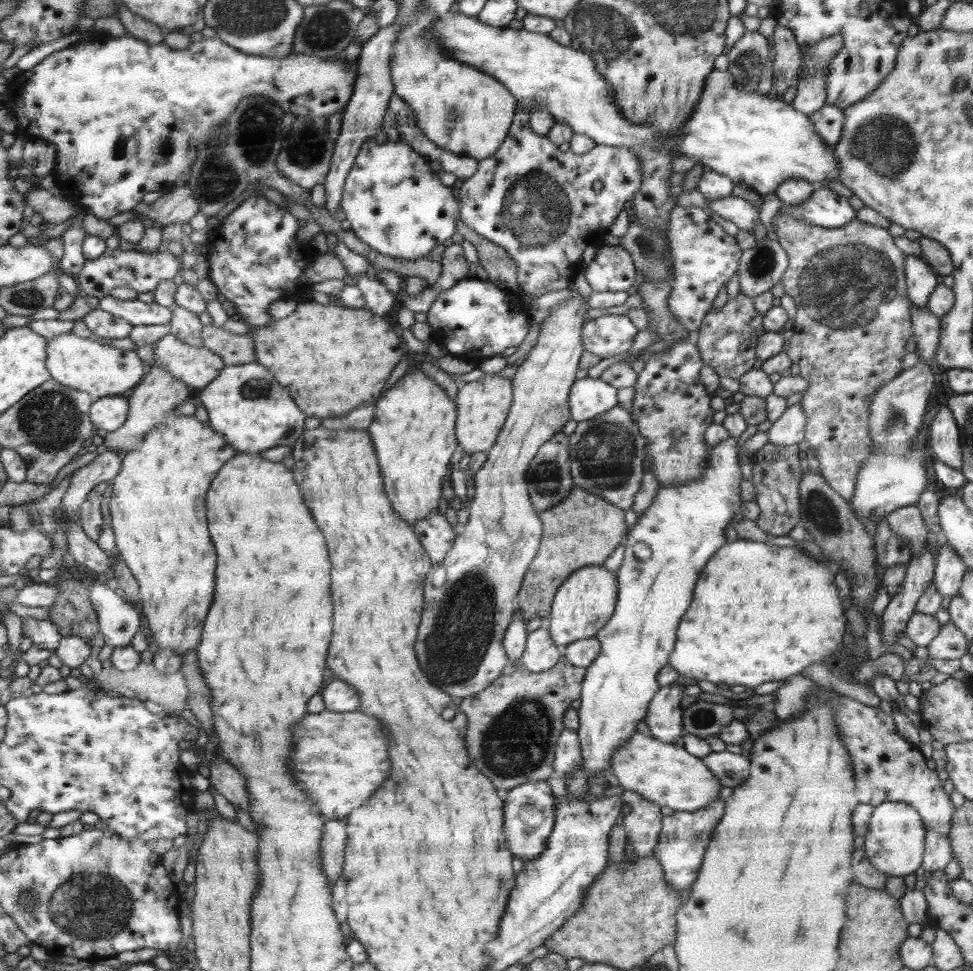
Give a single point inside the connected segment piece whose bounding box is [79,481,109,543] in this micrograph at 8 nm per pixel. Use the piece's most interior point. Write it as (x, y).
(91, 519)

